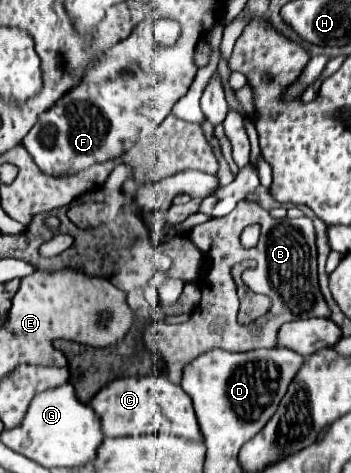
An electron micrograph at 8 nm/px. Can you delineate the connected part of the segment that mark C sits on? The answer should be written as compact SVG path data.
M131 376L131 378L113 380L95 394L95 398L91 400L91 408L99 416L99 422L107 436L141 436L141 434L159 434L161 432L161 434L179 436L179 438L185 438L191 442L203 440L191 398L185 394L185 390L181 386L169 382L169 378L165 378L165 376L143 376L143 378Z

